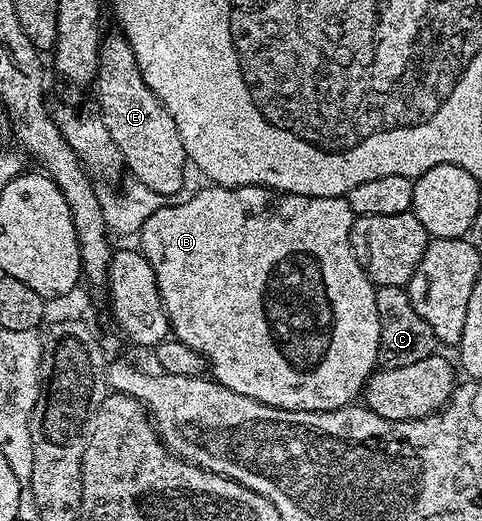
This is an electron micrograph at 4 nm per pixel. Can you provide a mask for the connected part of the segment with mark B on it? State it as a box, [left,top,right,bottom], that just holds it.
[140,183,380,411]

